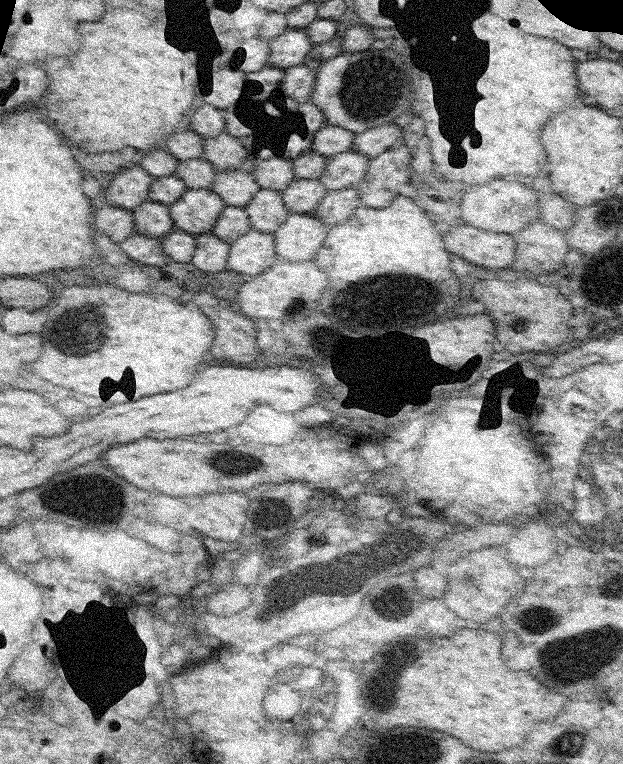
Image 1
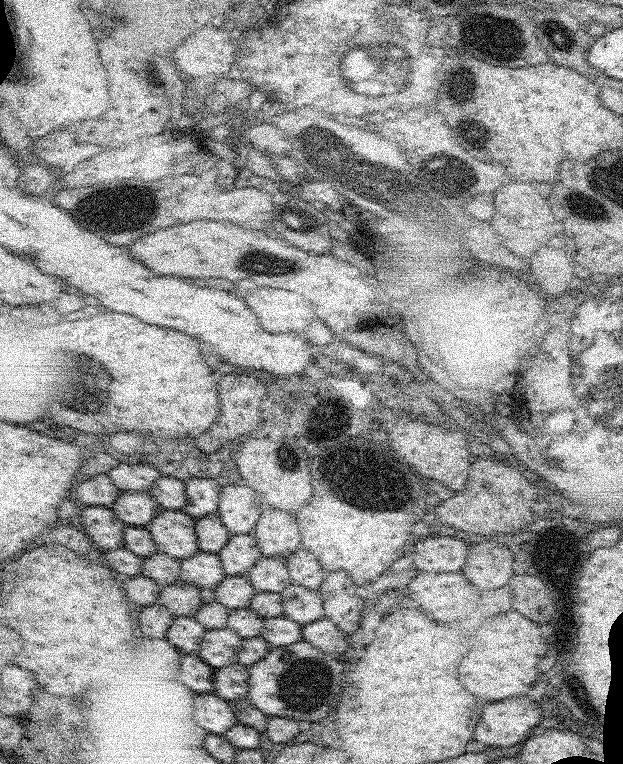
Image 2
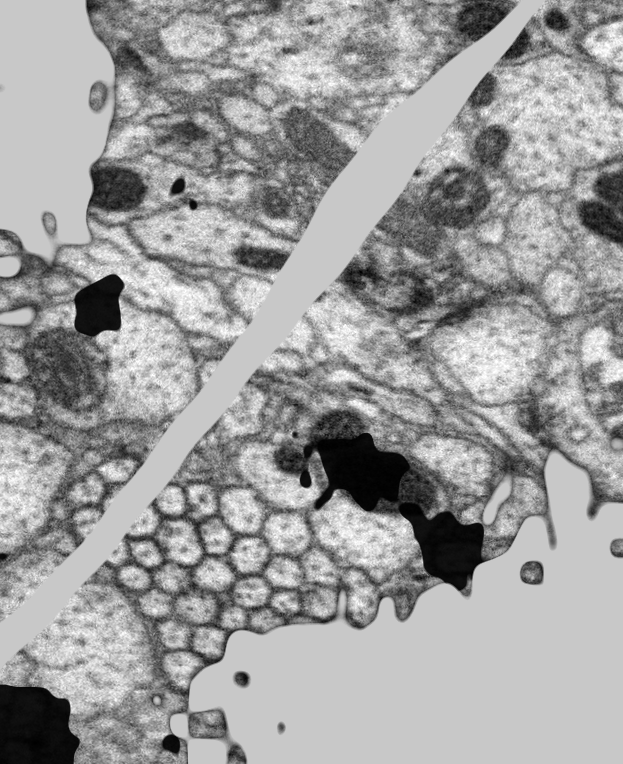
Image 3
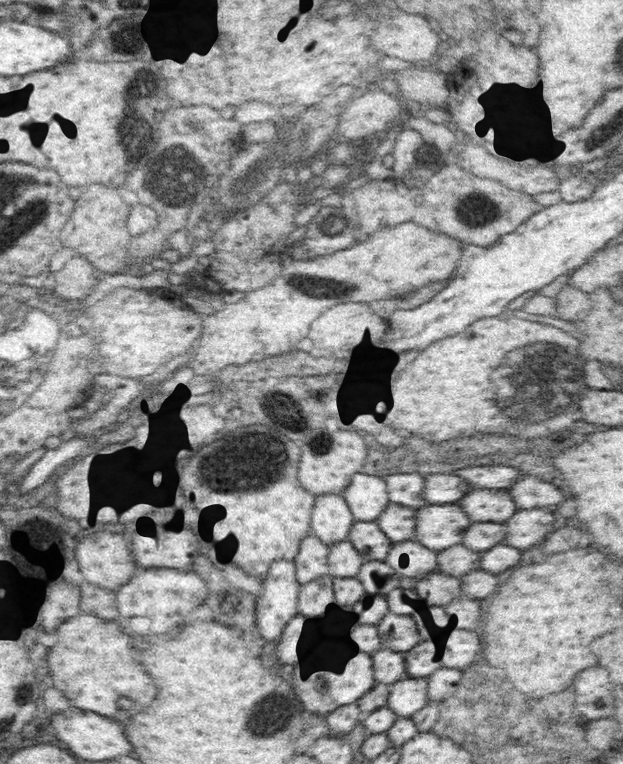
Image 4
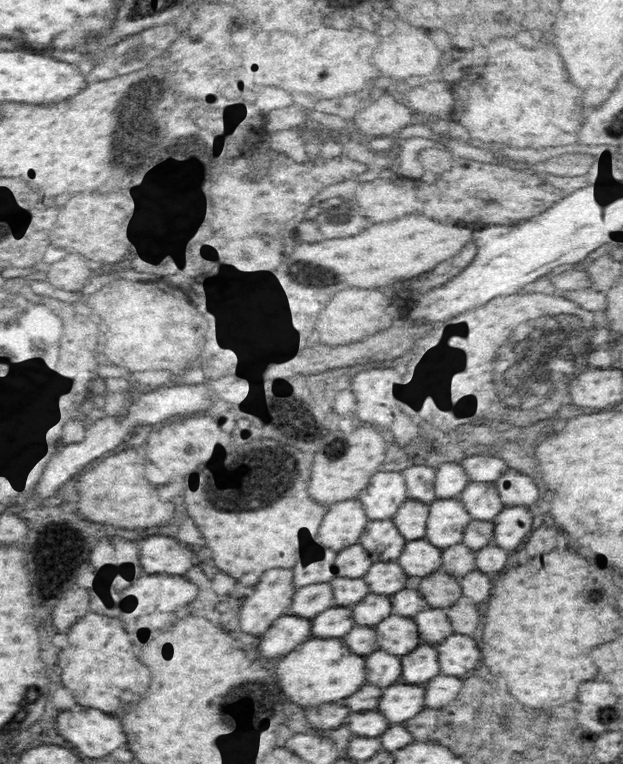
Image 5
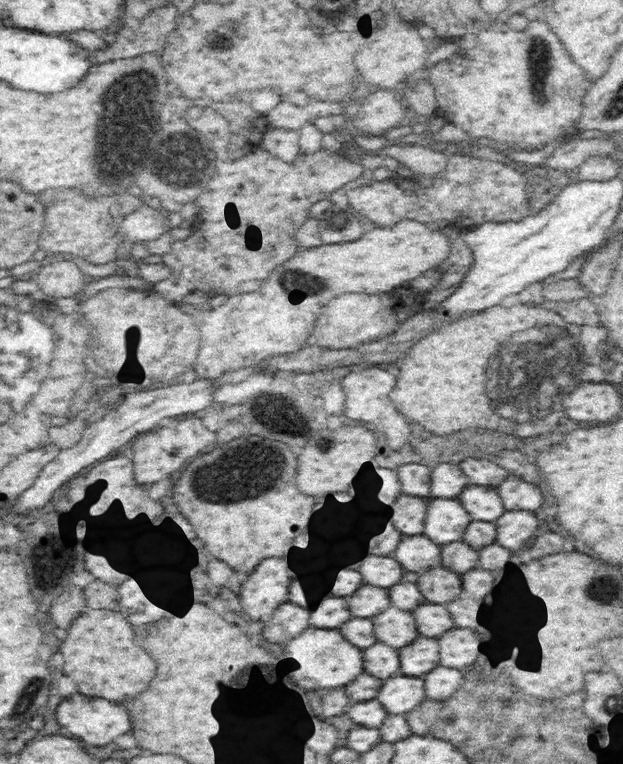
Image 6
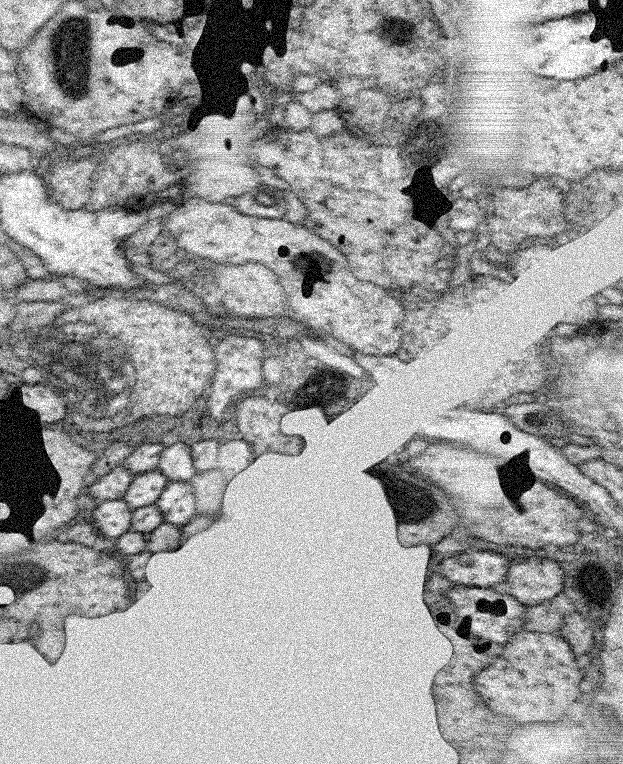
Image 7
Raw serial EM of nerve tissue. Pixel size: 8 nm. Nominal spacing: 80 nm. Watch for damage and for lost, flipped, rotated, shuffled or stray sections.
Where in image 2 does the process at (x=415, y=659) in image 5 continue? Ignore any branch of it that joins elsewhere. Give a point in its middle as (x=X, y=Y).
(x=197, y=677)

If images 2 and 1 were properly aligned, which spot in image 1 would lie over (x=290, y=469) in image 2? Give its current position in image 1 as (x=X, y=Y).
(x=300, y=299)

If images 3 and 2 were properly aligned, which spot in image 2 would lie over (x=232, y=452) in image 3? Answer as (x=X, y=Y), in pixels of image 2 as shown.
(x=238, y=447)

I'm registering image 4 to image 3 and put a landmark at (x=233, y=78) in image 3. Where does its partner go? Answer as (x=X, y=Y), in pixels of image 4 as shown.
(x=376, y=78)

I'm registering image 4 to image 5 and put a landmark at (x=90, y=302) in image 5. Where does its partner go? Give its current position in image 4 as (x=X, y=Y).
(x=88, y=312)

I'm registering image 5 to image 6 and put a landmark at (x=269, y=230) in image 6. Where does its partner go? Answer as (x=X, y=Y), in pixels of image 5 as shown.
(x=274, y=221)

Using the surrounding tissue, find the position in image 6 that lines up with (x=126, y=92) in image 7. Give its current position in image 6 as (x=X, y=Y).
(x=485, y=108)

